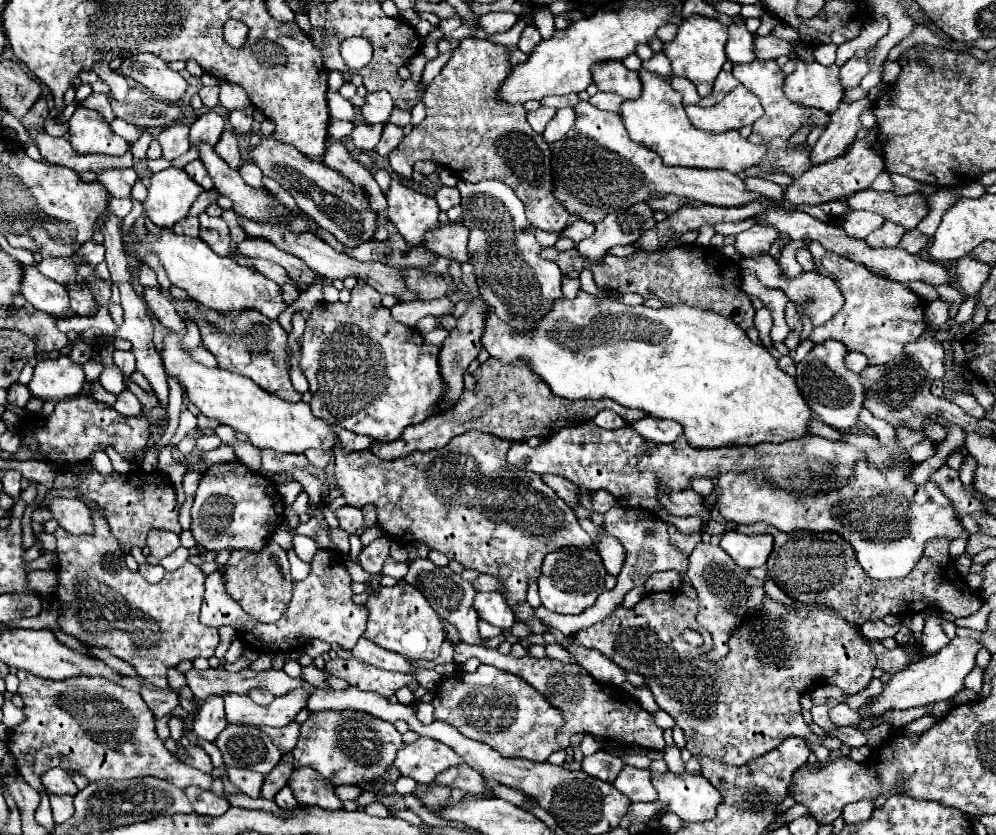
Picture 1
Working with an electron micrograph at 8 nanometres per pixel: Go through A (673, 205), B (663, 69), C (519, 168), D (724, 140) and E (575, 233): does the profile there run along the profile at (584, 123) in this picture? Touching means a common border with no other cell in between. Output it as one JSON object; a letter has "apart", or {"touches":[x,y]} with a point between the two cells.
{"A":{"touches":[667,194]},"B":"apart","C":{"touches":[554,184]},"D":{"touches":[661,157]},"E":{"touches":[588,221]}}

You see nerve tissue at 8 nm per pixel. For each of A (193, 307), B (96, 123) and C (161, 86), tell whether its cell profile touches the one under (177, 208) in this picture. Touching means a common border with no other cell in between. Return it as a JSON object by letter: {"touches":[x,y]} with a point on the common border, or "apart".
{"A":"apart","B":"apart","C":"apart"}

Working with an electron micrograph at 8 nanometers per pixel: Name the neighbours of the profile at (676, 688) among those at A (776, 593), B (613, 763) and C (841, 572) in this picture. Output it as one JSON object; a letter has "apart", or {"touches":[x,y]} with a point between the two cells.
{"A":{"touches":[780,601]},"B":"apart","C":{"touches":[832,607]}}

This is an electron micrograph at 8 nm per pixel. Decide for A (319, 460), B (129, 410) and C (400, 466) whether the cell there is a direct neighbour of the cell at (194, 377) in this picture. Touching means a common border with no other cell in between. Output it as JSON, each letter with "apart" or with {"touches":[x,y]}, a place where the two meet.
{"A":{"touches":[317,449]},"B":"apart","C":{"touches":[333,445]}}

